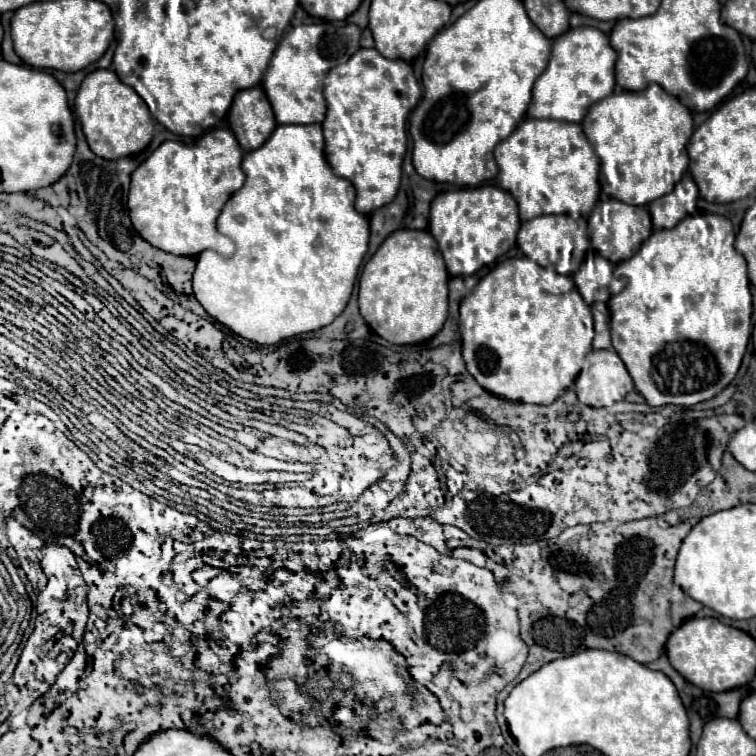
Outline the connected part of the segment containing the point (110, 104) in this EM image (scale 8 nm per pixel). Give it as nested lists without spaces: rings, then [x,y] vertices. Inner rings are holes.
[[[93,70],[85,76],[75,98],[75,114],[81,122],[89,148],[99,158],[117,160],[141,152],[153,136],[153,116],[143,98],[123,84],[113,70]]]

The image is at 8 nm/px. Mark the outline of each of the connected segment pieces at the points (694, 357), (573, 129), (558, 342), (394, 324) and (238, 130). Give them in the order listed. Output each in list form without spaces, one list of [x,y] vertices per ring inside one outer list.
[[[701,214],[701,216],[689,216],[683,218],[675,228],[671,230],[655,230],[651,238],[643,242],[637,254],[633,258],[619,262],[613,270],[615,278],[625,280],[625,288],[609,300],[609,312],[611,312],[611,342],[617,354],[621,354],[621,360],[625,362],[633,382],[635,390],[645,398],[649,406],[667,406],[667,404],[677,404],[677,406],[693,406],[703,400],[709,400],[717,396],[737,374],[741,366],[741,358],[745,354],[749,336],[751,336],[751,292],[749,292],[749,278],[747,278],[747,262],[741,254],[735,252],[733,248],[735,242],[735,232],[731,222],[725,216],[719,214]]]
[[[525,118],[515,132],[495,148],[499,166],[499,184],[511,192],[519,204],[519,218],[525,222],[541,214],[567,214],[573,218],[587,218],[599,196],[599,160],[587,142],[579,124],[557,120]]]
[[[527,256],[503,260],[479,280],[473,292],[461,302],[459,330],[469,374],[495,396],[531,404],[551,404],[561,392],[573,386],[595,336],[591,308],[581,298],[575,282],[553,268],[539,266]]]
[[[395,230],[363,266],[359,310],[367,324],[391,344],[419,344],[433,338],[447,320],[449,272],[427,230]]]
[[[261,86],[237,94],[229,110],[229,126],[245,152],[259,148],[269,138],[277,122]]]

